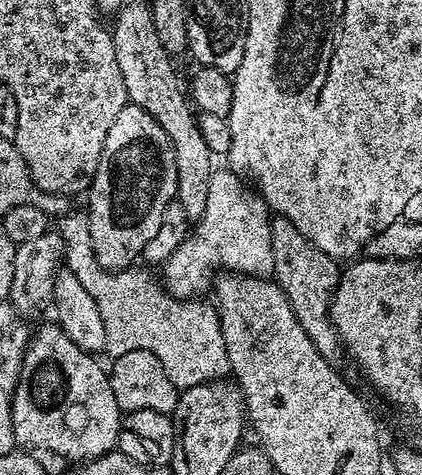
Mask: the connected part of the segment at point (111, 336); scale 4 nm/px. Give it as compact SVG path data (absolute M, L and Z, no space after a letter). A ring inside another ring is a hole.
M70 216L57 218L56 232L65 245L65 266L80 279L84 291L94 297L96 307L100 307L106 336L105 352L116 358L133 349L152 351L152 355L164 363L164 371L168 371L179 390L225 378L230 364L217 308L213 304L205 305L202 299L179 299L161 284L158 286L146 273L101 269L90 245L89 216Z

